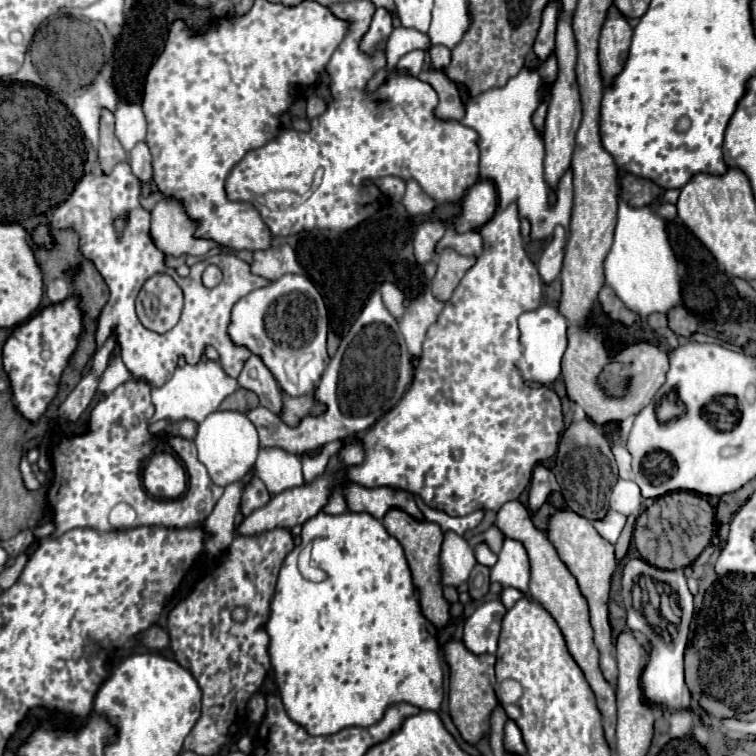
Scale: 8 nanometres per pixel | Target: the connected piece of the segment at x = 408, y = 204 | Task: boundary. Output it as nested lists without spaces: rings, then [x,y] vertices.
[[[407,181],[407,191],[401,199],[403,207],[411,215],[429,215],[435,209],[435,201],[419,187],[417,181]]]

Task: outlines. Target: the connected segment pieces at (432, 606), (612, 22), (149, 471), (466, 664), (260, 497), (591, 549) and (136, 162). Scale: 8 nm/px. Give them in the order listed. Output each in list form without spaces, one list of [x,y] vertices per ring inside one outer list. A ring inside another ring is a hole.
[[[389,509],[383,517],[383,525],[385,525],[387,533],[391,533],[405,549],[405,557],[411,567],[413,583],[421,591],[423,615],[437,629],[445,627],[449,623],[449,603],[443,599],[441,583],[439,583],[441,581],[439,579],[439,551],[441,551],[441,543],[443,543],[443,531],[439,529],[439,525],[435,525],[431,521],[415,521],[409,513],[403,513],[403,509]]]
[[[611,5],[599,39],[599,63],[601,63],[601,73],[605,83],[611,83],[613,75],[621,73],[627,61],[631,33],[633,29],[627,23],[627,19],[619,13],[619,9],[615,9],[615,5]]]
[[[153,453],[143,469],[143,487],[151,497],[177,499],[187,489],[185,469],[171,453]]]
[[[449,641],[443,645],[445,661],[451,667],[449,675],[449,713],[459,729],[461,737],[475,745],[489,731],[489,715],[497,705],[494,685],[496,682],[496,656],[490,654],[475,655],[461,641]]]
[[[257,475],[251,477],[251,481],[243,487],[243,495],[241,495],[241,513],[243,517],[251,515],[255,509],[267,505],[267,501],[271,499],[271,495],[267,493],[267,487],[263,485],[263,481],[259,481]]]
[[[557,509],[549,517],[547,537],[555,545],[561,561],[575,575],[575,579],[579,583],[579,589],[581,589],[583,597],[589,603],[589,609],[591,609],[591,627],[595,631],[595,645],[597,645],[597,649],[601,653],[599,667],[603,671],[603,677],[613,685],[617,681],[617,661],[613,657],[615,645],[613,645],[613,639],[611,639],[611,625],[609,625],[609,617],[607,617],[609,615],[609,609],[607,609],[609,581],[611,581],[611,575],[613,575],[615,567],[617,567],[613,545],[609,541],[603,541],[603,537],[599,537],[599,533],[591,525],[591,521],[587,521],[585,517],[579,517],[571,509]]]
[[[143,141],[137,143],[131,149],[129,157],[131,157],[131,167],[133,167],[135,173],[149,173],[149,169],[151,169],[151,153],[149,153],[149,147]]]

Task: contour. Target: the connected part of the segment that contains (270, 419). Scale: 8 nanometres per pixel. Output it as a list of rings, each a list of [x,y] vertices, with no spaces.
[[[375,291],[371,301],[367,301],[351,325],[349,333],[341,339],[341,345],[331,357],[321,377],[321,385],[315,391],[315,399],[327,405],[327,413],[319,417],[305,417],[295,429],[277,429],[277,415],[263,407],[251,409],[247,417],[255,425],[263,447],[281,447],[295,455],[313,451],[329,441],[353,437],[361,431],[367,431],[379,417],[383,417],[399,403],[413,381],[409,359],[411,355],[397,327],[397,321],[383,305],[381,293]]]

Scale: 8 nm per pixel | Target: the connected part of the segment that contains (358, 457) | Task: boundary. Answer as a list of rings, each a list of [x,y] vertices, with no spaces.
[[[351,441],[349,445],[345,445],[345,449],[341,451],[341,461],[345,465],[359,465],[363,461],[363,447],[357,441]]]

